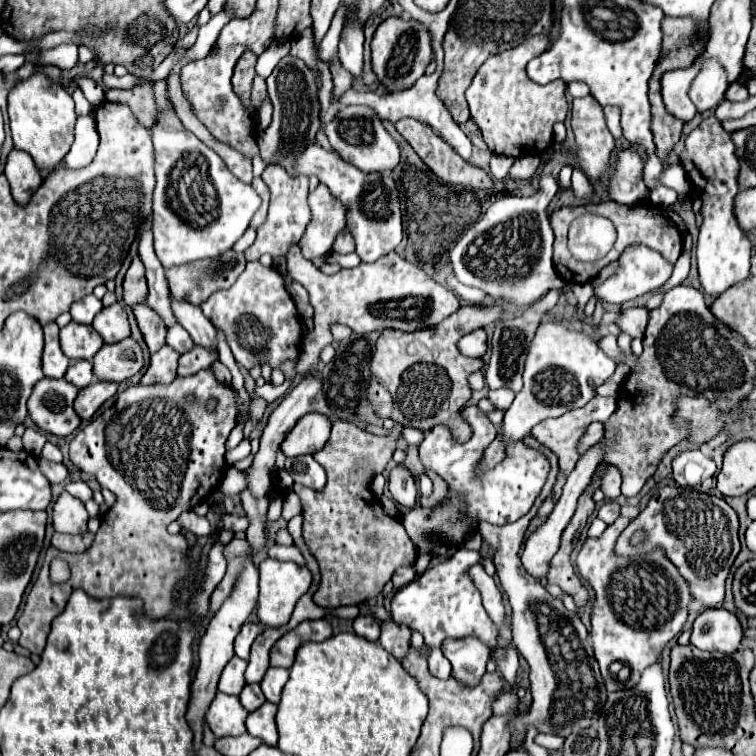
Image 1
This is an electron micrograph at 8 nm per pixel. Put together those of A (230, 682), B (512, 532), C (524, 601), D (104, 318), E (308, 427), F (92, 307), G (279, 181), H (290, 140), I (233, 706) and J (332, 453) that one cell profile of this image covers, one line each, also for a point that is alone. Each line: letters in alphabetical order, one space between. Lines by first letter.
A
B C
D
E
F
G
H
I
J

